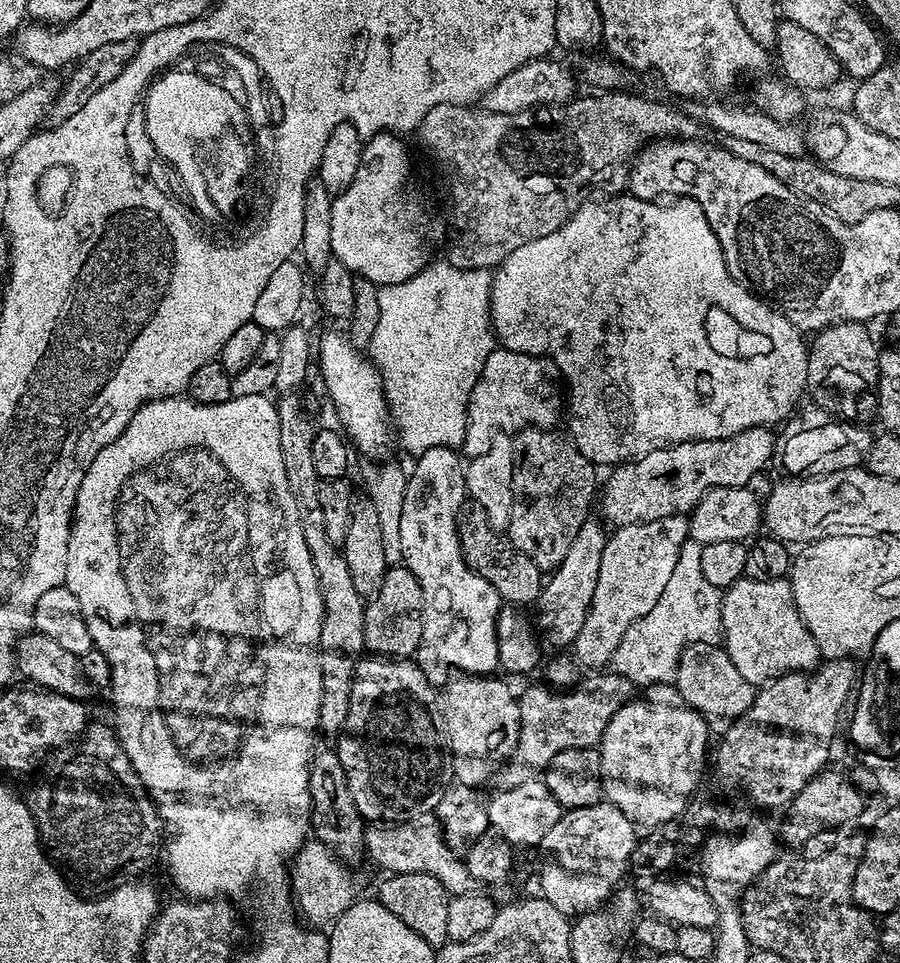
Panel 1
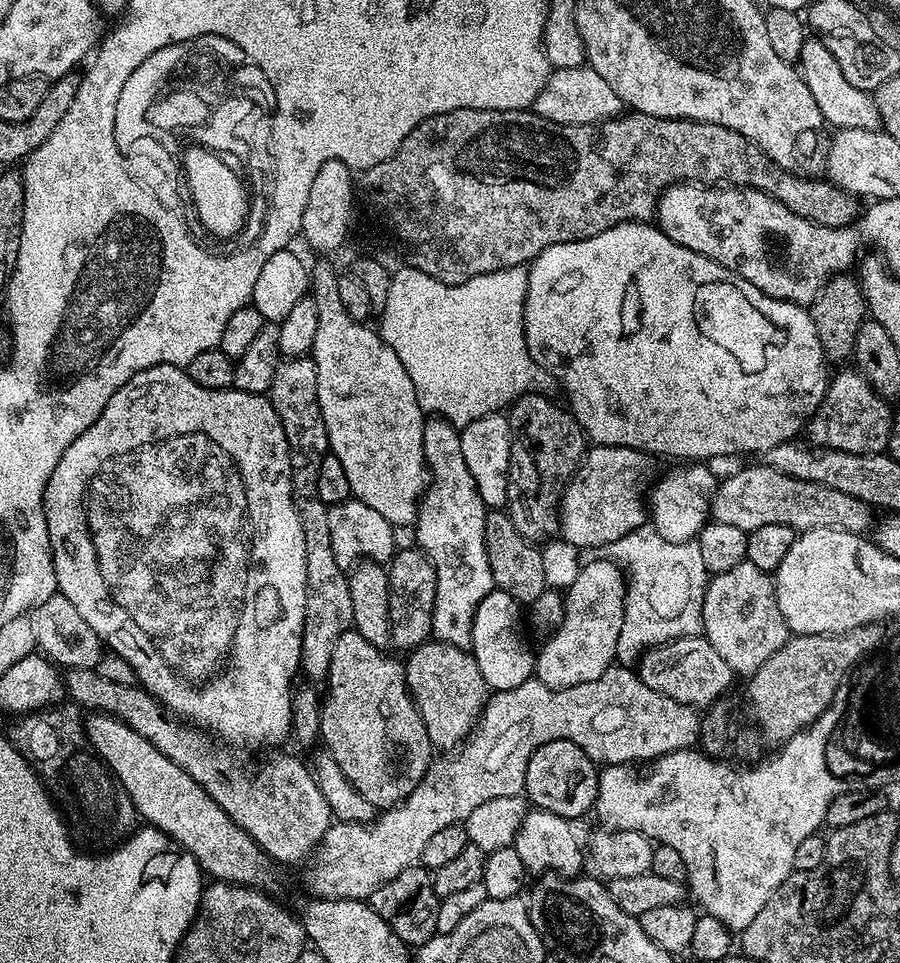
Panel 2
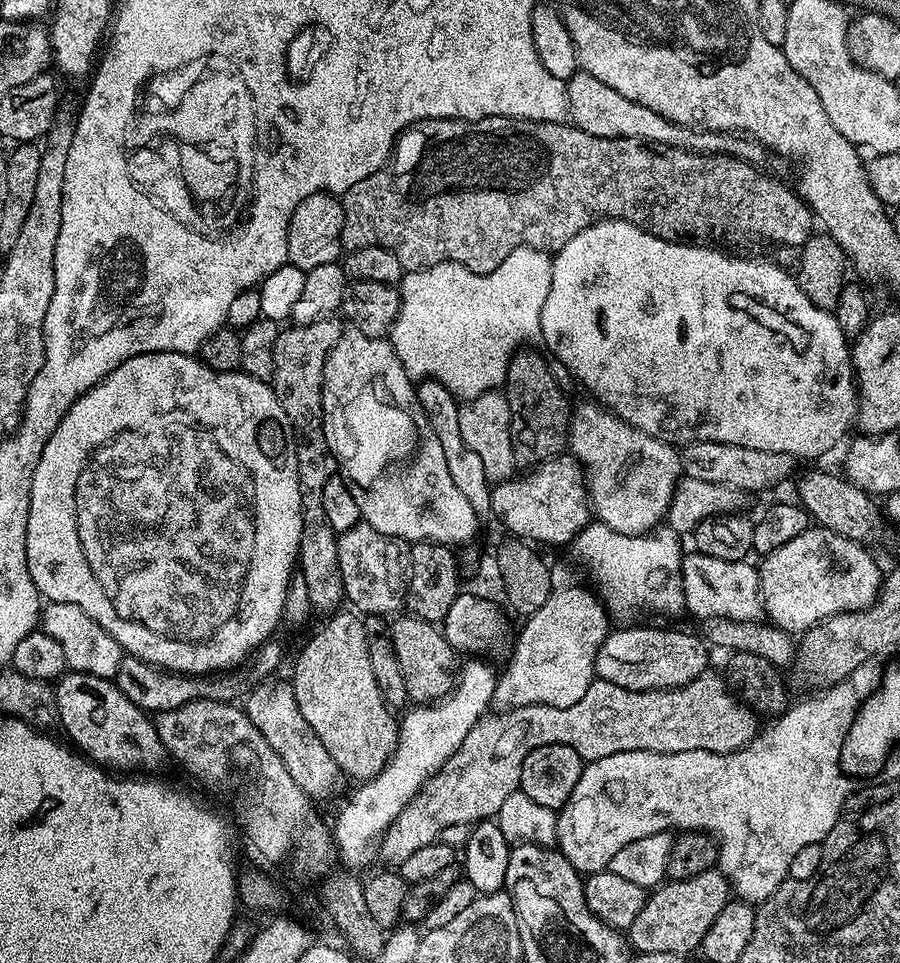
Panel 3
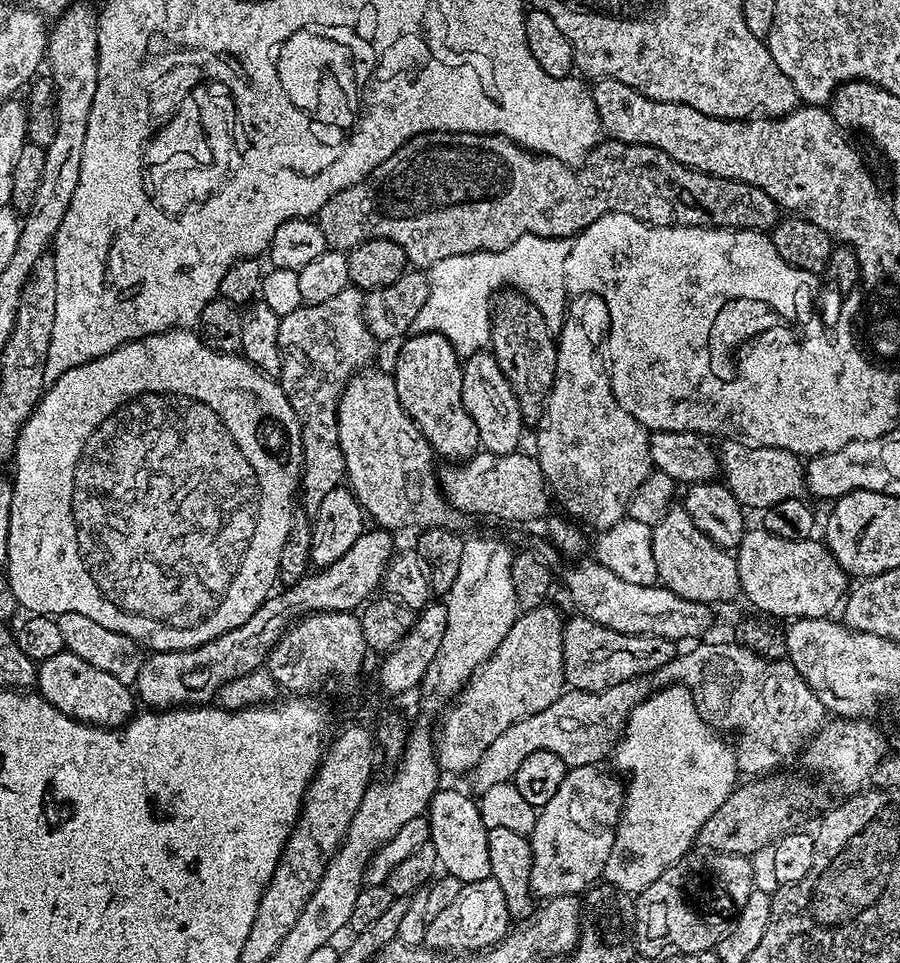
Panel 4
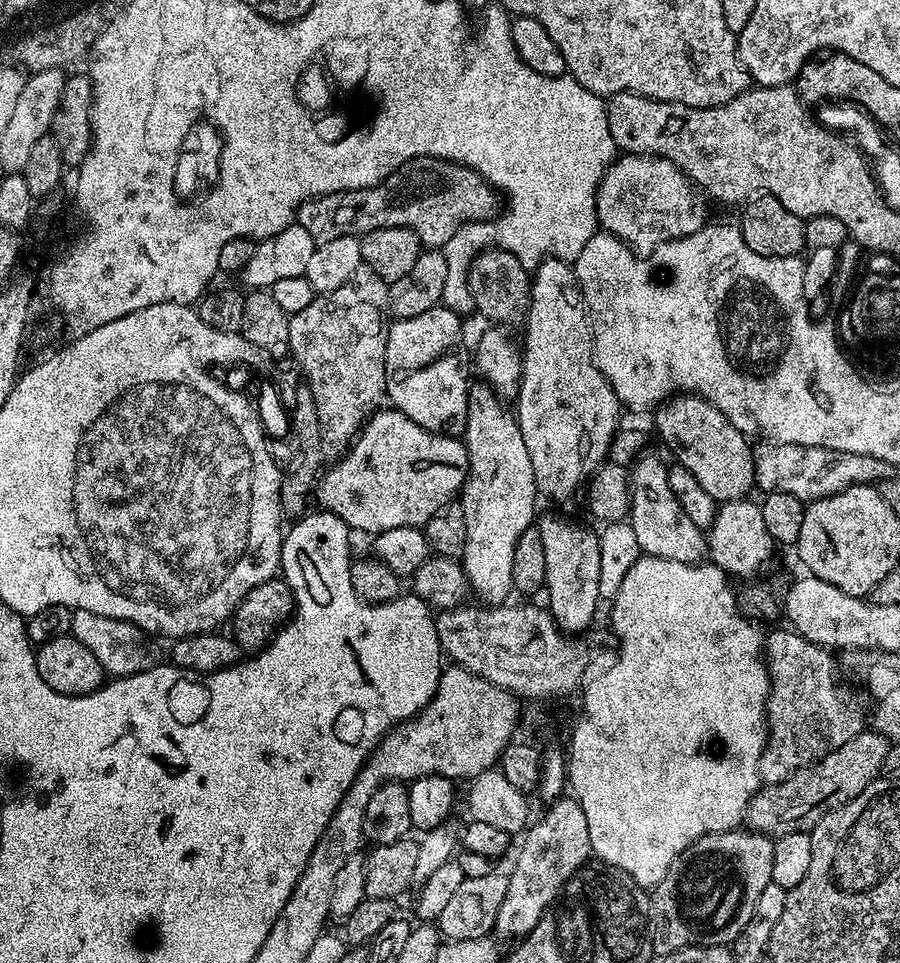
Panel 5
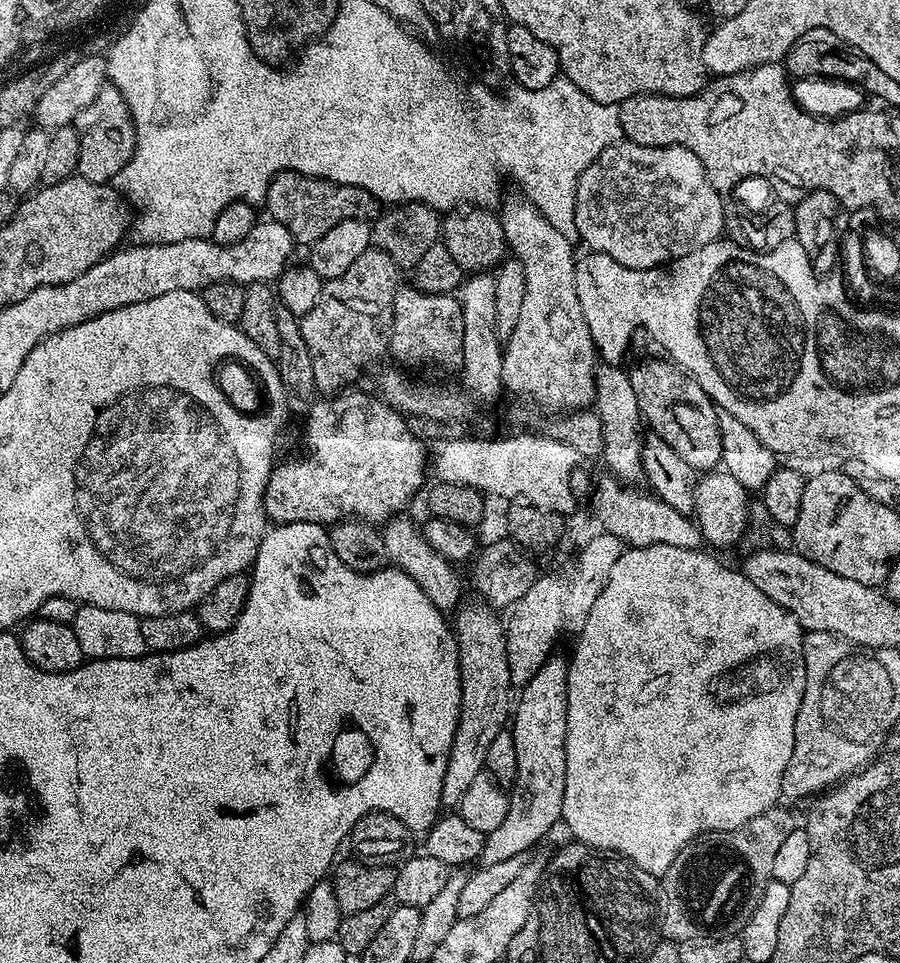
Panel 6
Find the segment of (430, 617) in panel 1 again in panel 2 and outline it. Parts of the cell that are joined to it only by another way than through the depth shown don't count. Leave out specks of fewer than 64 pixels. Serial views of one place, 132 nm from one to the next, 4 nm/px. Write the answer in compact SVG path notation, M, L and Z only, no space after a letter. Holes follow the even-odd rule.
M439 418L425 419L422 450L430 479L424 489L424 495L418 501L414 525L414 531L416 531L414 544L428 556L428 560L436 571L436 593L432 607L432 636L439 643L468 650L472 647L472 627L478 606L482 602L482 598L486 598L486 594L490 594L494 590L490 562L486 558L486 546L484 545L486 509L478 494L478 486L474 486L474 478L470 478L466 458L462 458L460 433L453 424Z

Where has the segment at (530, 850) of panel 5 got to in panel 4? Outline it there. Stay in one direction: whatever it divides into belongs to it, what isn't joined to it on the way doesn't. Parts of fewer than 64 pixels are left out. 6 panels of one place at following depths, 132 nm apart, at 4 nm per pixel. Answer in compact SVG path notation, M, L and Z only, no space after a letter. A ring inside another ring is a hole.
M587 764L581 768L569 768L562 786L544 808L539 809L536 825L530 837L532 842L532 891L537 897L575 896L587 893L603 877L606 858L614 846L616 828L626 799L626 788L620 785L619 775L603 772L603 767Z

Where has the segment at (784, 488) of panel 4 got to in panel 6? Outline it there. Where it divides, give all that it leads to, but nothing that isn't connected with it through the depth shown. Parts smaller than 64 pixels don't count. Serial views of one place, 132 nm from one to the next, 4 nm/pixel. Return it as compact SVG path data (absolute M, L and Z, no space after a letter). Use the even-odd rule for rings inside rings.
M663 358L664 360L640 360L633 368L630 368L628 377L634 386L634 394L638 398L638 406L643 423L650 429L651 435L662 438L662 442L666 442L666 446L670 446L674 450L674 454L678 454L678 458L682 458L682 462L686 462L686 466L695 468L697 473L704 474L709 470L715 469L721 463L720 457L720 417L718 415L717 405L714 403L713 397L706 394L706 390L702 390L699 379L689 374L683 367L677 366L671 359Z

